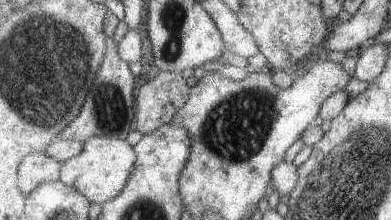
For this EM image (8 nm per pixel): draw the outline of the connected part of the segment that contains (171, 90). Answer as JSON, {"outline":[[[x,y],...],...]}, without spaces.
{"outline":[[[162,70],[157,77],[148,80],[138,94],[137,128],[144,134],[151,134],[160,127],[175,123],[179,110],[192,98],[189,78],[188,73]]]}

